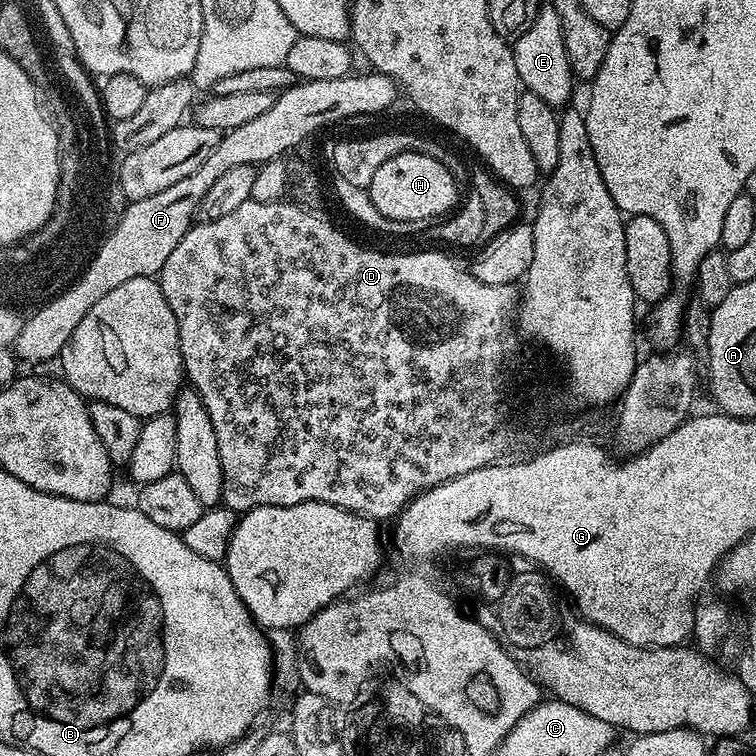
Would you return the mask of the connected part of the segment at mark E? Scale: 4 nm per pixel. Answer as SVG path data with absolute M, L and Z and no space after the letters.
M551 6L541 7L530 30L526 30L526 34L522 34L512 44L512 53L514 66L518 66L521 85L527 91L538 94L538 98L542 98L542 102L546 102L551 108L563 109L563 104L572 96L574 77L570 62L566 58L566 42L558 10Z

